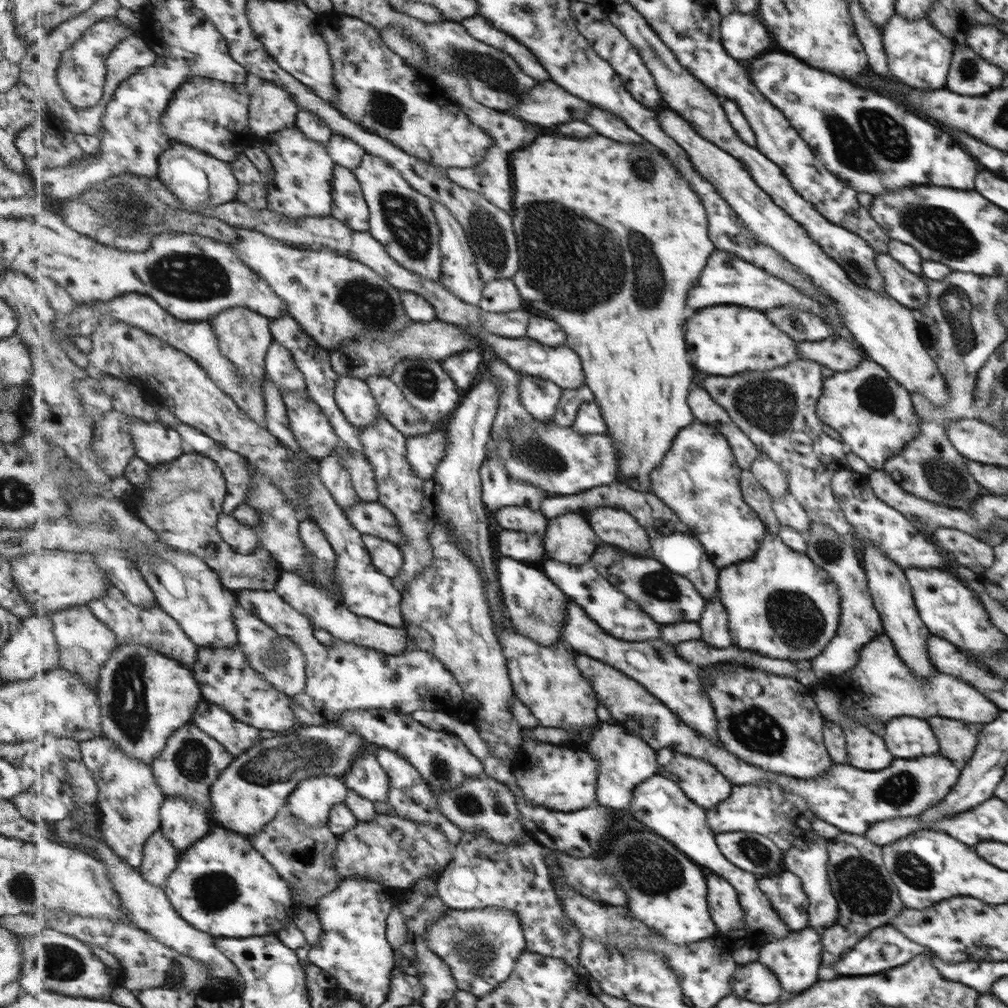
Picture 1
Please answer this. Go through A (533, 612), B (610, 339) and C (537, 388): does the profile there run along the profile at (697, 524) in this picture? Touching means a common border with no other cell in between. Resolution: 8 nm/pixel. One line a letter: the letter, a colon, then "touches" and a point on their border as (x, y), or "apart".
A: apart
B: touches (666, 454)
C: apart

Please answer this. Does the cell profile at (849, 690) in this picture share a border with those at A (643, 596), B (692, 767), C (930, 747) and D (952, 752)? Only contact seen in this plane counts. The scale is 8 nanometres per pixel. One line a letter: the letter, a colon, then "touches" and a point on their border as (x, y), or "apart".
A: apart
B: apart
C: touches (905, 716)
D: touches (954, 720)

